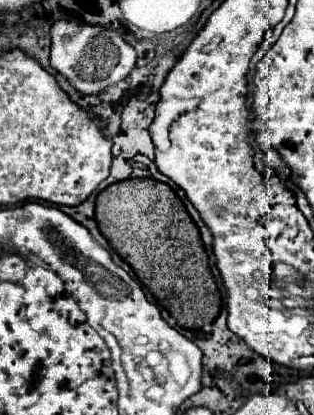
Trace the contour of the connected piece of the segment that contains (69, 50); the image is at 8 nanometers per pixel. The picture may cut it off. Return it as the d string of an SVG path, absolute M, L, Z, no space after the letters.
M59 19L51 27L51 65L81 93L101 93L135 69L135 49L107 27L91 27L77 19Z

